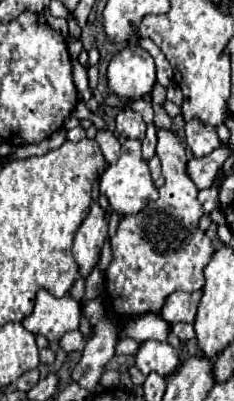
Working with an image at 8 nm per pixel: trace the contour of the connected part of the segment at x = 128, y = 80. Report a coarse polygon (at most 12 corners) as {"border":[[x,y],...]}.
{"border":[[126,45],[108,63],[108,87],[140,99],[156,83],[154,59]]}

